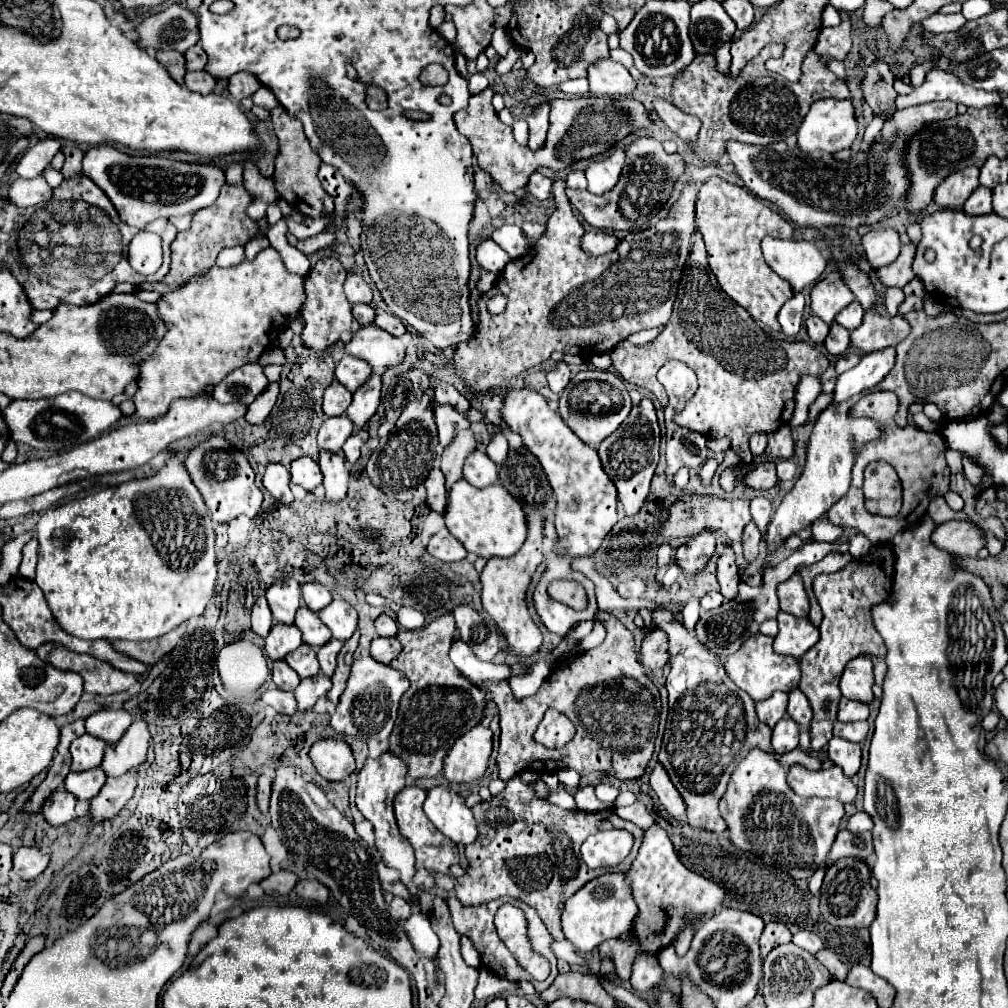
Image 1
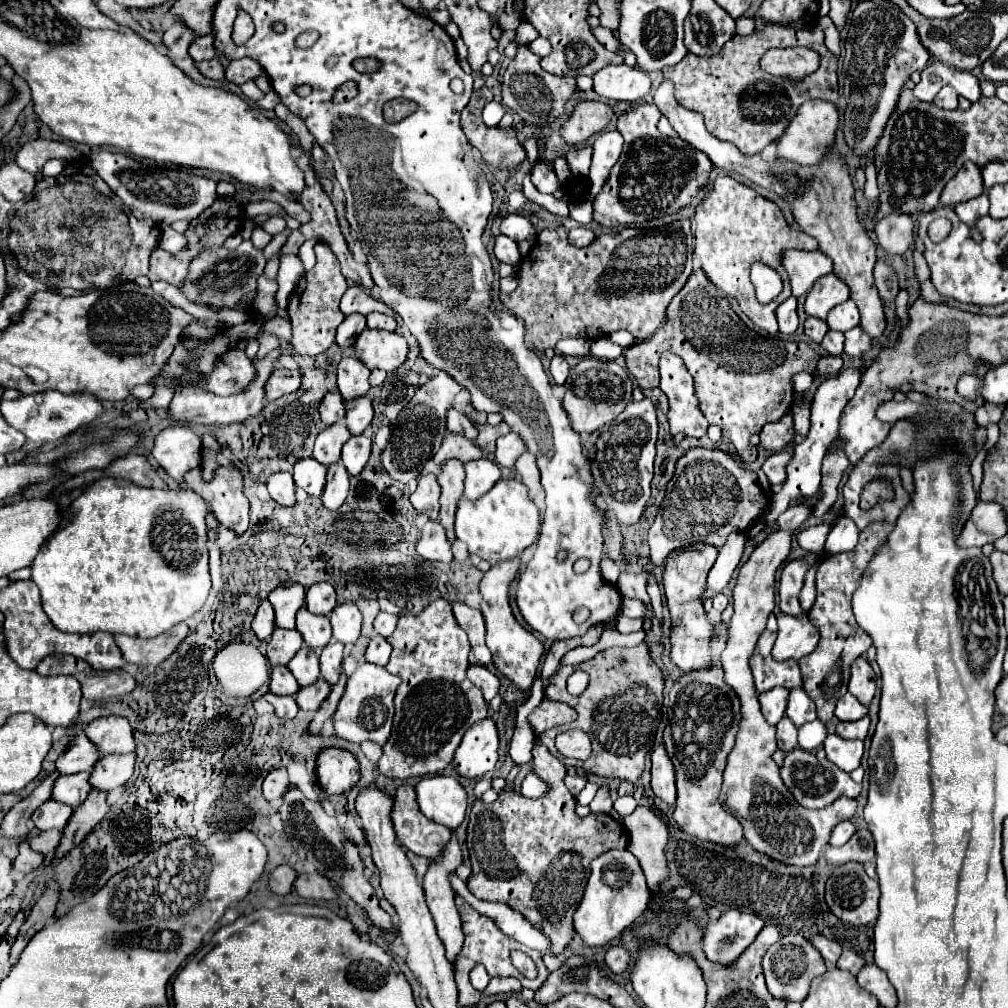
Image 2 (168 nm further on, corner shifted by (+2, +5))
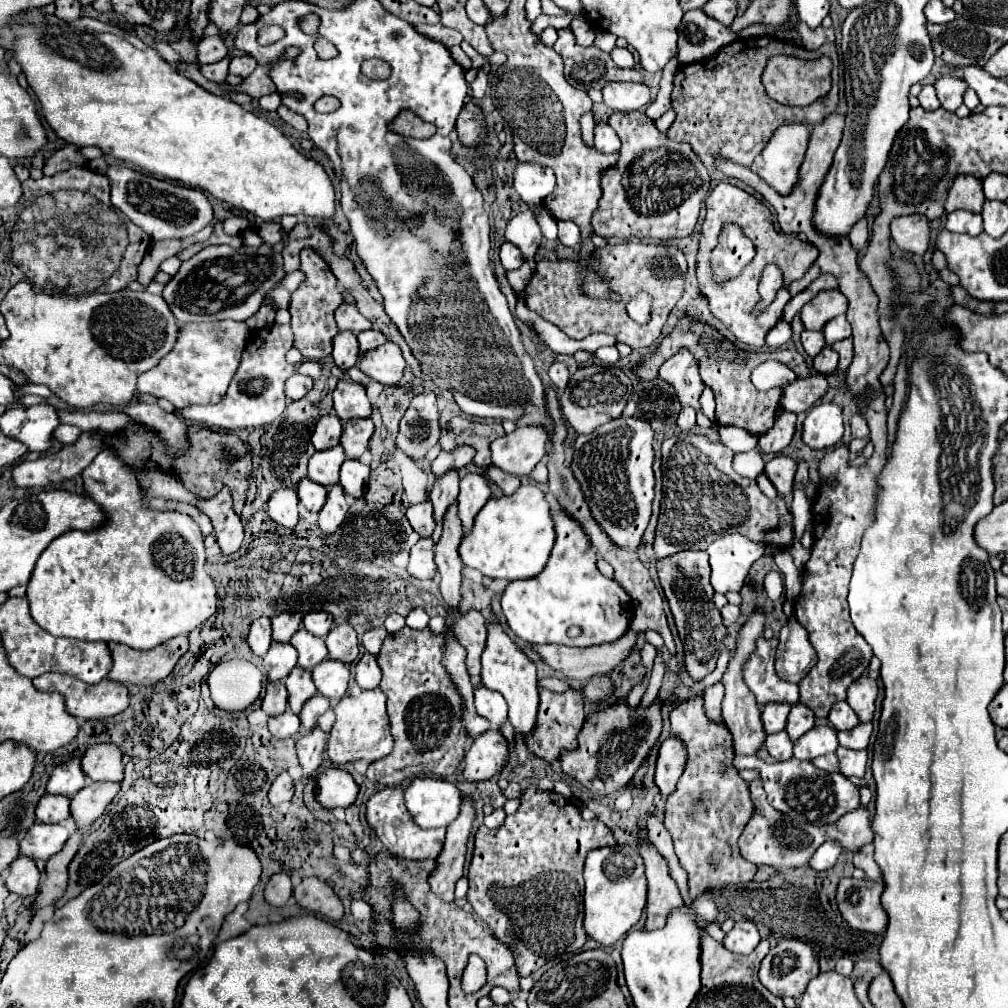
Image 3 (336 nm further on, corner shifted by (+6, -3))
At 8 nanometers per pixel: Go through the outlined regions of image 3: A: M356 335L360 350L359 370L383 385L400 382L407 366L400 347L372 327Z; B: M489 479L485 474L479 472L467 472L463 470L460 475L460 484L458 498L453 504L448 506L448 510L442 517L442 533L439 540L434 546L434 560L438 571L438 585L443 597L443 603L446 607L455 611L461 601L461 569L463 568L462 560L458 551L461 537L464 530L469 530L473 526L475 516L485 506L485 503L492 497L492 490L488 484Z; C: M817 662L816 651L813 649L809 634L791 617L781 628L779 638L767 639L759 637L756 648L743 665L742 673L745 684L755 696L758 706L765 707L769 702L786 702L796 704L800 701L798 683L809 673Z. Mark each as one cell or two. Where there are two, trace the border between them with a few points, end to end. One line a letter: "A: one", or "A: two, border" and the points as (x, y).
A: two, border (387, 341), (368, 349), (360, 355)
B: two, border (457, 500), (457, 513), (461, 526), (464, 529)
C: two, border (778, 639), (774, 651), (773, 666), (775, 672), (782, 679), (797, 683)

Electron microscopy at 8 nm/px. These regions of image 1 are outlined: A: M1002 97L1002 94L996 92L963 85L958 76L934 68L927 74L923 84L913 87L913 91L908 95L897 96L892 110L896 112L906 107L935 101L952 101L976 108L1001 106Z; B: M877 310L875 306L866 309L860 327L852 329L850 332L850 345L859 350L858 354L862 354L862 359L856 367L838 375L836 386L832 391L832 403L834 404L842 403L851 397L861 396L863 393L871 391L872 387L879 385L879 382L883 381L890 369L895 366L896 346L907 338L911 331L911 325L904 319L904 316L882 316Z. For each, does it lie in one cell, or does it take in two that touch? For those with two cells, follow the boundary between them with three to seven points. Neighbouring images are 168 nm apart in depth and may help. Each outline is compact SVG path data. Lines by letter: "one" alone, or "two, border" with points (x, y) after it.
A: one
B: two, border (895, 347), (887, 346), (862, 355)

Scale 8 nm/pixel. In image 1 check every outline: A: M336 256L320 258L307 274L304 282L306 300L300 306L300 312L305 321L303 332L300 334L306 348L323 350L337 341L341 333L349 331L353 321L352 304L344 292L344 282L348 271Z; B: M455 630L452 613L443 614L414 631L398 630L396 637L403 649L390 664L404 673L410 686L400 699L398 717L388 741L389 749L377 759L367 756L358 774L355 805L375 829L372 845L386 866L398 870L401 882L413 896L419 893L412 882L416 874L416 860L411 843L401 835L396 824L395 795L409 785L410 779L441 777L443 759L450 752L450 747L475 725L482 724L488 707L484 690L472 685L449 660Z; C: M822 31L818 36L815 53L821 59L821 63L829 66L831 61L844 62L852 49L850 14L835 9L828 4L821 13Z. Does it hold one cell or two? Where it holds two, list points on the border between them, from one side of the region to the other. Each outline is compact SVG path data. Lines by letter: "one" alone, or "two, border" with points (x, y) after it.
A: one
B: two, border (390, 749), (406, 765), (409, 779)
C: two, border (840, 11), (840, 22), (836, 26), (832, 25), (822, 28)

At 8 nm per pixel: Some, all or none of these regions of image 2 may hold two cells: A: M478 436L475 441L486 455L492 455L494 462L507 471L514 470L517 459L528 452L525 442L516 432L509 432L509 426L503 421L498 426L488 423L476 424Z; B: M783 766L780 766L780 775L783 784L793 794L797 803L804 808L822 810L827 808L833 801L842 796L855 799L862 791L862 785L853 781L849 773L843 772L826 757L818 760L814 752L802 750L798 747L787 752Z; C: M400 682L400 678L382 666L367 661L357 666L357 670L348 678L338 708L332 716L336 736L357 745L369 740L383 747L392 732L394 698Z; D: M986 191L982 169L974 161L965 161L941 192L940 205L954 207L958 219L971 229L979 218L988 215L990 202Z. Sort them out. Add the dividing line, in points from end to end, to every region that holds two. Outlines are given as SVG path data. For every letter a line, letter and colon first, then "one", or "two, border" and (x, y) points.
A: two, border (508, 431), (495, 441), (495, 450), (492, 455)
B: one
C: one
D: two, border (985, 193), (966, 201), (961, 201), (954, 207)

